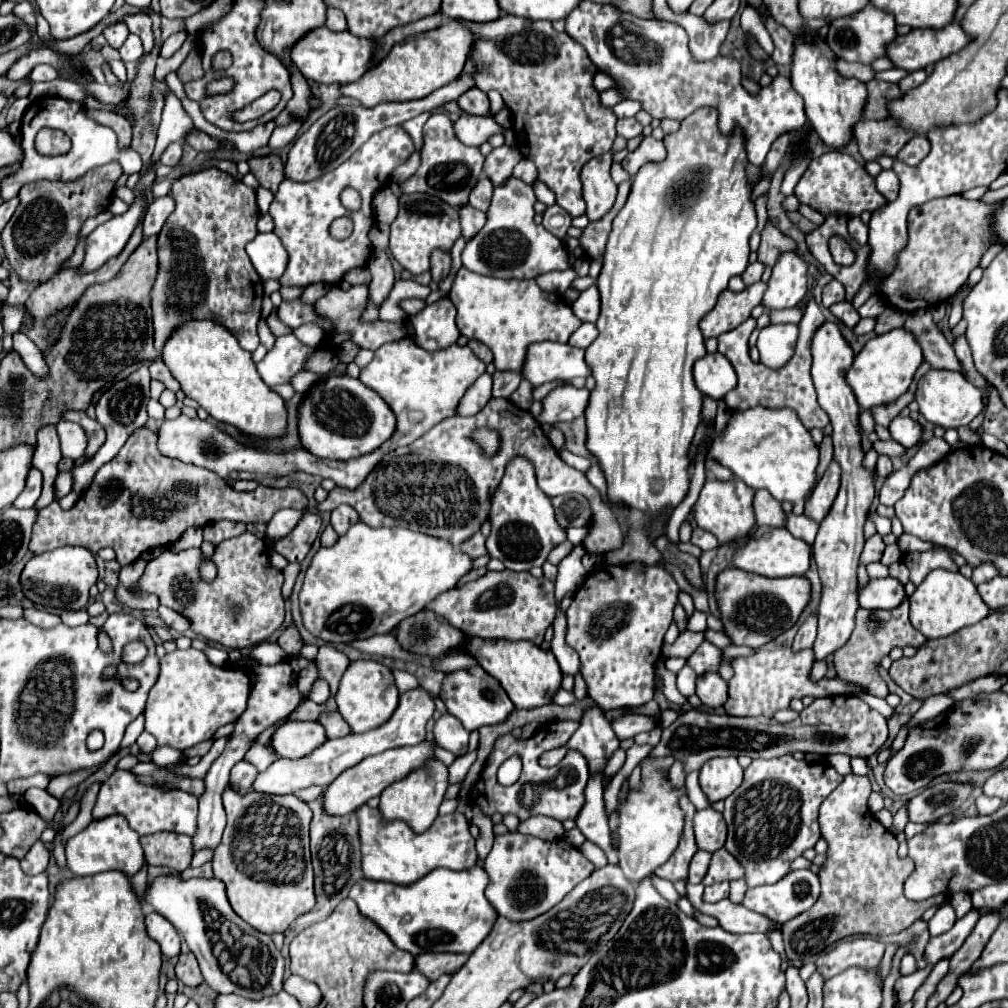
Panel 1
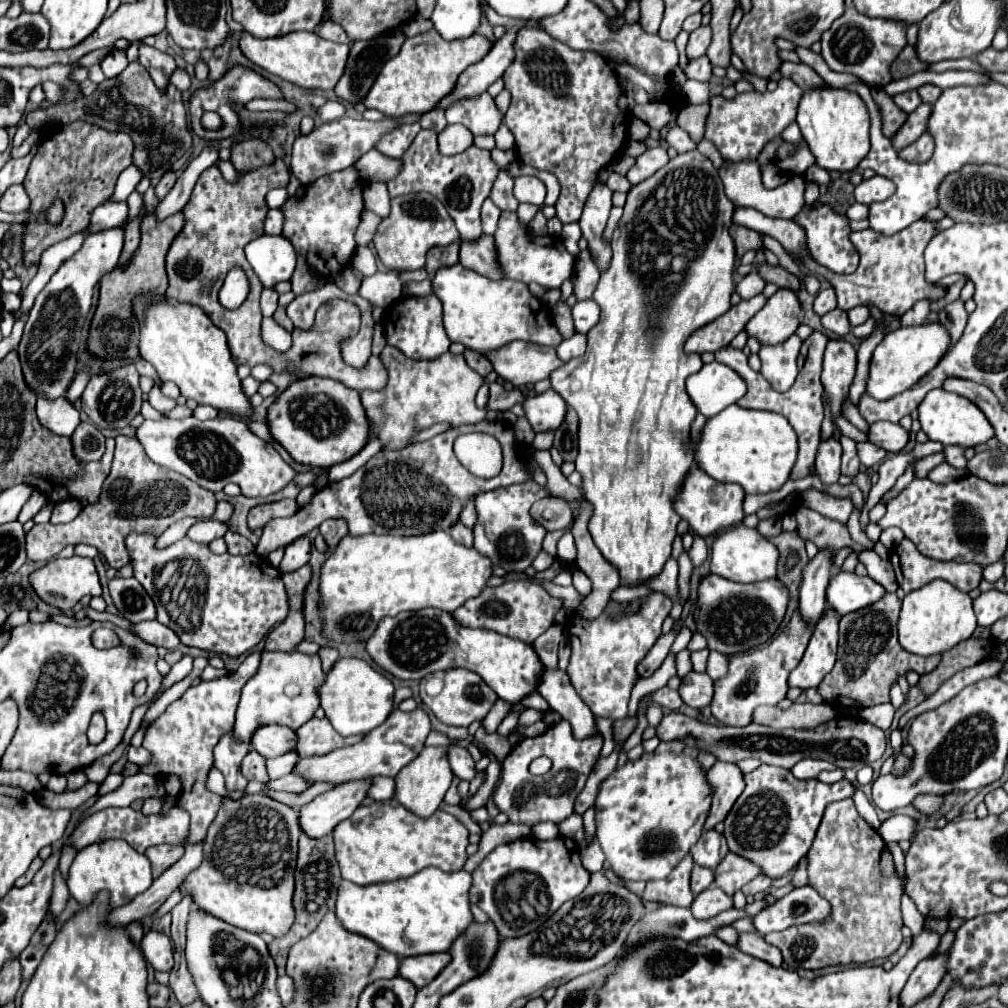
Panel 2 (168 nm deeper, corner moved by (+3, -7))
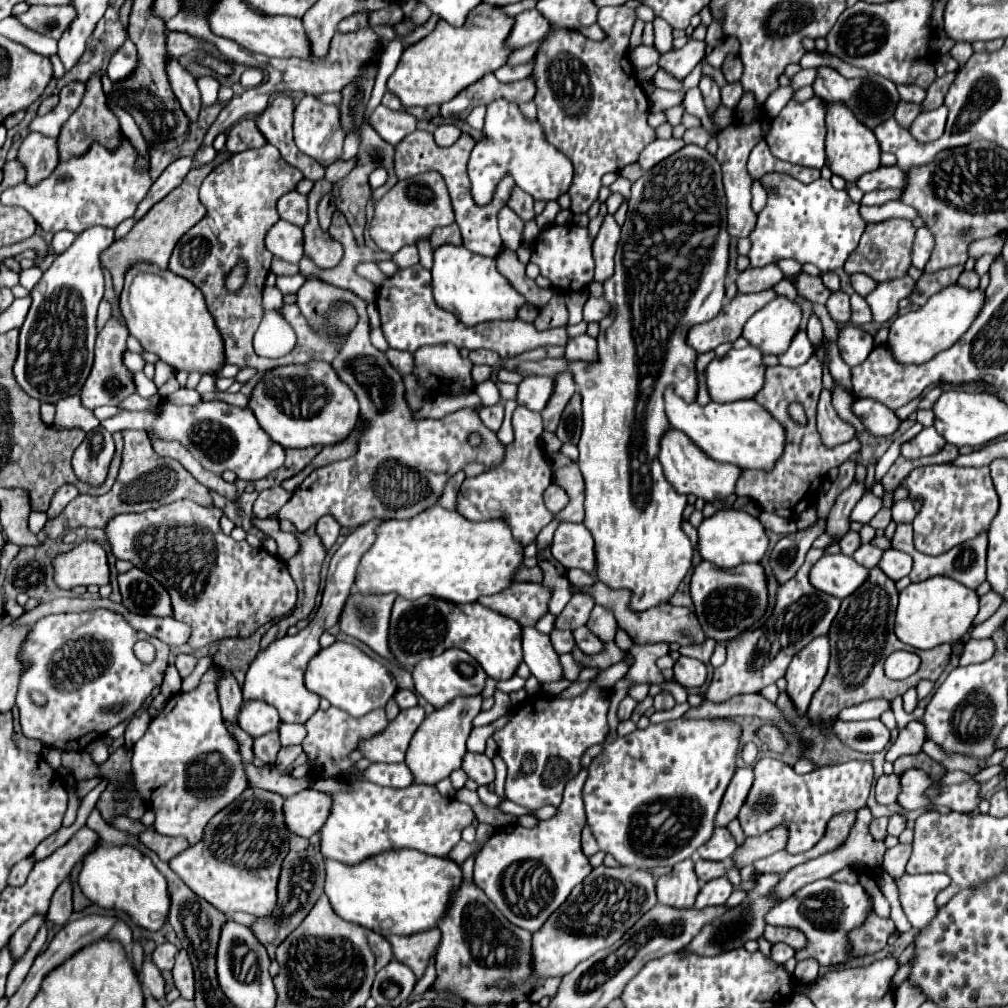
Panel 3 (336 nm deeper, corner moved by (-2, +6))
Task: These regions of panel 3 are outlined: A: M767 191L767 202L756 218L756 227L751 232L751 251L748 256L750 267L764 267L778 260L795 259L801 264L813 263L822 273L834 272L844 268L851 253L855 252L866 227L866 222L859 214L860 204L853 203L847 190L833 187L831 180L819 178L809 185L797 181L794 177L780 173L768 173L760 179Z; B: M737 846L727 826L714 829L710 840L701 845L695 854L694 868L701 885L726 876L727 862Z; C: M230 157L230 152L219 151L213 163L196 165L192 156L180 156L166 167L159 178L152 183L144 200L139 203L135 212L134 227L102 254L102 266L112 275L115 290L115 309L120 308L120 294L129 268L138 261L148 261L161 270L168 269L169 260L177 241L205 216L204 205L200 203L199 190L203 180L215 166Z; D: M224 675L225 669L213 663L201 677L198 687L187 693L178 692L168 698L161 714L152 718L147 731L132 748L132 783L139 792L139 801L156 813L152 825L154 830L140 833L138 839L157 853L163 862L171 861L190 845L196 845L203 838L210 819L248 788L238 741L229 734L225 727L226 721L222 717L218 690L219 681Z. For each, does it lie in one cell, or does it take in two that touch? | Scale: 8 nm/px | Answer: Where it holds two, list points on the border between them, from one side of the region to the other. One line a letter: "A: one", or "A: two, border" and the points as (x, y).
A: one
B: two, border (697, 858), (712, 860), (726, 862)
C: two, border (195, 165), (186, 173), (181, 182), (163, 196), (142, 217), (136, 220)
D: two, border (154, 830), (171, 836), (182, 836), (189, 845)

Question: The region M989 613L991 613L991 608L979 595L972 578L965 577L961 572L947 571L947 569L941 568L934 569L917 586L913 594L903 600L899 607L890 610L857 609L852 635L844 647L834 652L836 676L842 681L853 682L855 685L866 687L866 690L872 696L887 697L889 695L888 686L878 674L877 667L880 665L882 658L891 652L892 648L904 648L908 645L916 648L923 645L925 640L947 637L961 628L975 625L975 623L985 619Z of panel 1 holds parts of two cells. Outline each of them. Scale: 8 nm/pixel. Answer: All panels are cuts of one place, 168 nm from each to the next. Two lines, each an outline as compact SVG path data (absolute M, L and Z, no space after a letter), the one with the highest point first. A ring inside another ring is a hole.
M941 568L931 571L917 586L908 601L909 620L913 627L925 636L926 640L936 640L952 635L961 628L975 625L991 613L989 604L985 603L979 595L972 578L965 577L961 572Z
M905 598L899 607L890 610L857 609L852 635L844 647L834 652L836 676L842 681L866 687L872 696L887 697L888 686L877 671L882 658L888 655L894 647L904 648L909 645L916 648L923 645L926 640L925 636L913 627L909 620L909 613L908 598Z

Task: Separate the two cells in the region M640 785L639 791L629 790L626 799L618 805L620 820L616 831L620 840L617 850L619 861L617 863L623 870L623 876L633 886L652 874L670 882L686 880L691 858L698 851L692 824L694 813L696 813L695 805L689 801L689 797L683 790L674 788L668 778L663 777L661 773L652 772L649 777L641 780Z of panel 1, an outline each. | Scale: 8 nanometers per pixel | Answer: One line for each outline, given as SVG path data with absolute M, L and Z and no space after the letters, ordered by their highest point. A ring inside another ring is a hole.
M652 772L649 777L641 780L639 791L630 791L626 799L619 803L618 811L618 859L623 876L633 886L654 874L659 866L671 858L676 850L684 827L685 813L680 808L683 790L674 788L667 777Z
M683 792L680 798L680 808L685 813L685 817L680 843L678 843L676 850L671 854L671 858L654 871L657 877L670 882L687 879L691 858L695 855L695 852L698 851L694 826L692 824L696 808L689 800L687 794Z

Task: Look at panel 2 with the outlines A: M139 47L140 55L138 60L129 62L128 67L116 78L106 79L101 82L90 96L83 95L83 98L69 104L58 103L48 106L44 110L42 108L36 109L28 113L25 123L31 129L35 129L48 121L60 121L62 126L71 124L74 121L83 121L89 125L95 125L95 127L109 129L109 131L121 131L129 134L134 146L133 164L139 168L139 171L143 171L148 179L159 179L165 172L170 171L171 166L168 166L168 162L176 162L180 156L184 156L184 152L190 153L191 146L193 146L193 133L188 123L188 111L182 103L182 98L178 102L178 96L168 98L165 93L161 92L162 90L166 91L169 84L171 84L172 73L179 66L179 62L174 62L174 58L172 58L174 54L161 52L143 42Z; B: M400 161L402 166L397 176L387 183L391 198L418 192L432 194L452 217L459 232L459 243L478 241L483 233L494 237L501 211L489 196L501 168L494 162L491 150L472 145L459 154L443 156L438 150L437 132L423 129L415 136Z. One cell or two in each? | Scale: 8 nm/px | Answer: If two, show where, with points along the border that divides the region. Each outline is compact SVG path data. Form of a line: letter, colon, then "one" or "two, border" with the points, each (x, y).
A: two, border (138, 60), (146, 69), (153, 83), (161, 90)
B: two, border (489, 197), (481, 205), (480, 209), (480, 224), (483, 232)

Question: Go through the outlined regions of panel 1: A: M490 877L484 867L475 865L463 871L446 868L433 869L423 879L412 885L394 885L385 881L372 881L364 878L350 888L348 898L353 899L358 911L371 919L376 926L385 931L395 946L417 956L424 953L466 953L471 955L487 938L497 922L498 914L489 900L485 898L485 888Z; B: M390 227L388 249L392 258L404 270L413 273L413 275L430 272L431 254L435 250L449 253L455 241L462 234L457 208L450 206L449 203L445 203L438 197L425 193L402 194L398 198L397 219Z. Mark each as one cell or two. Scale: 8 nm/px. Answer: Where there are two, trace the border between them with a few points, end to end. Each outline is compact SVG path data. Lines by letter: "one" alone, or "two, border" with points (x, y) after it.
A: one
B: one

